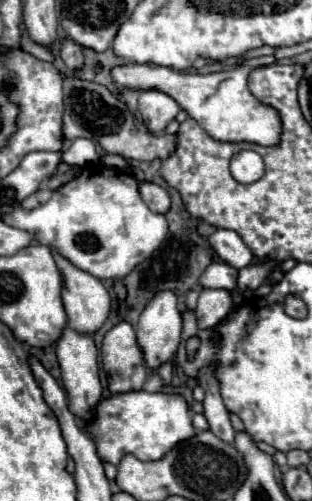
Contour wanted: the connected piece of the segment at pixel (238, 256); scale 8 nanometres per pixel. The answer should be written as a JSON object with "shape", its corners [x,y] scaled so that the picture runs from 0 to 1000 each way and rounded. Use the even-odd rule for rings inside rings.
{"shape":[[[692,459],[673,471],[673,487],[679,487],[679,495],[699,503],[699,511],[718,523],[731,523],[737,531],[750,531],[763,539],[808,527],[808,503],[801,503],[801,495],[744,459]]]}

